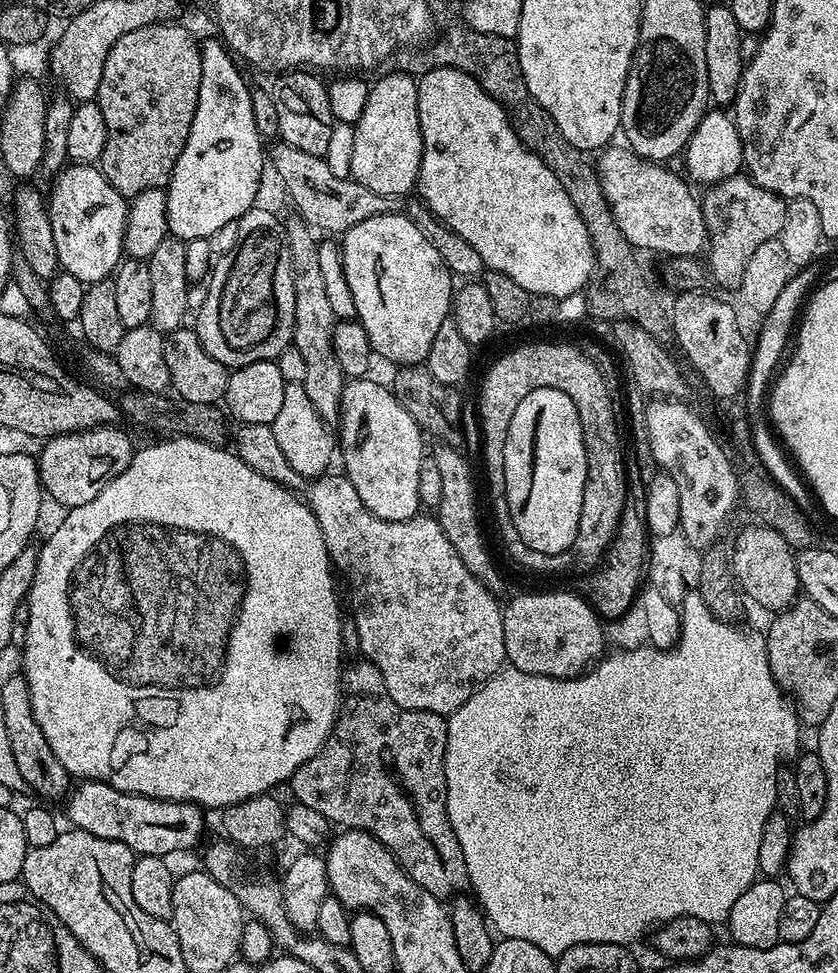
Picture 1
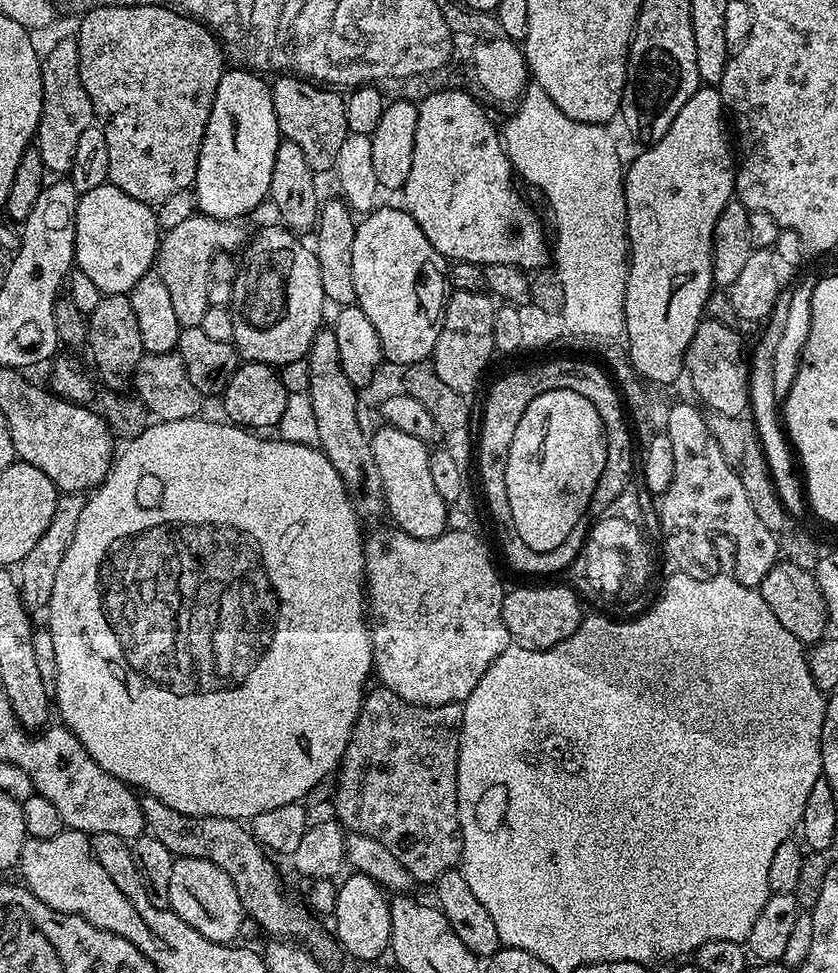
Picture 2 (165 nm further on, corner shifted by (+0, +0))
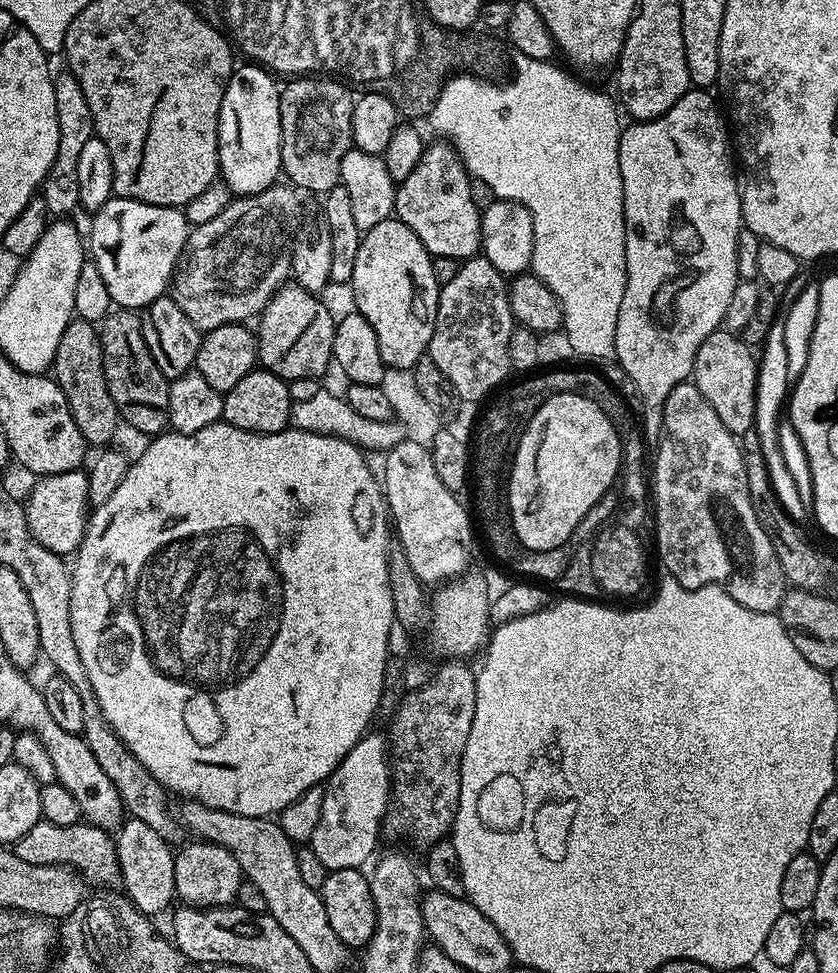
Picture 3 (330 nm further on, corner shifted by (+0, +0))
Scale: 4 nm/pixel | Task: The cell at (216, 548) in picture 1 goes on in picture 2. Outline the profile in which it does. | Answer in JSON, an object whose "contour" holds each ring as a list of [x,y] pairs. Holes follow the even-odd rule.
{"contour":[[[193,418],[193,419],[190,419],[190,420],[161,420],[161,421],[159,421],[159,422],[152,422],[152,423],[149,423],[149,424],[148,424],[148,426],[147,426],[147,428],[145,428],[145,429],[144,429],[144,430],[142,430],[142,432],[141,432],[141,433],[140,433],[140,434],[138,434],[138,436],[137,436],[137,437],[134,437],[134,438],[132,438],[132,439],[129,439],[129,440],[128,440],[128,441],[127,441],[127,443],[125,443],[125,444],[124,444],[124,445],[123,445],[123,446],[125,446],[125,448],[124,448],[124,453],[122,453],[122,454],[121,454],[121,456],[120,456],[120,453],[119,453],[119,455],[117,455],[117,456],[116,456],[116,457],[115,457],[115,460],[114,460],[114,463],[113,463],[113,465],[112,465],[112,467],[111,467],[111,468],[109,468],[109,469],[108,469],[108,475],[107,475],[107,476],[105,476],[105,478],[104,478],[104,480],[103,480],[103,481],[102,481],[102,483],[101,483],[101,484],[100,484],[100,486],[99,486],[99,488],[97,488],[97,489],[95,489],[95,491],[93,491],[93,492],[92,492],[92,493],[91,493],[91,495],[89,495],[89,496],[88,496],[88,497],[87,497],[87,499],[85,499],[85,501],[84,501],[84,509],[83,509],[83,510],[82,510],[82,518],[78,518],[78,530],[74,530],[74,542],[70,542],[70,550],[66,550],[66,558],[62,558],[62,566],[58,566],[58,579],[56,579],[56,581],[55,581],[55,582],[54,582],[54,594],[50,594],[50,602],[49,602],[49,603],[48,603],[48,607],[47,607],[47,611],[48,611],[48,613],[47,613],[47,615],[48,615],[48,614],[49,614],[49,616],[48,616],[48,632],[49,632],[49,634],[50,634],[50,635],[52,635],[52,636],[49,636],[49,637],[50,637],[50,643],[52,643],[52,645],[53,645],[53,646],[54,646],[54,654],[55,654],[55,655],[56,655],[56,683],[55,683],[55,685],[54,685],[54,708],[55,708],[55,711],[56,711],[56,708],[57,708],[57,710],[58,710],[58,711],[60,711],[60,716],[61,716],[61,718],[62,718],[62,719],[64,719],[64,720],[61,720],[61,721],[62,721],[62,724],[63,724],[63,727],[66,727],[66,728],[68,728],[68,729],[70,729],[70,731],[72,731],[72,733],[73,733],[73,734],[74,734],[74,735],[76,735],[76,737],[77,737],[77,738],[78,738],[78,742],[82,742],[82,746],[86,746],[86,750],[87,750],[87,751],[88,751],[88,753],[89,753],[89,754],[90,754],[90,758],[91,758],[91,759],[92,759],[92,760],[93,760],[93,761],[94,761],[94,762],[98,762],[98,766],[102,766],[102,770],[106,770],[106,774],[110,774],[110,775],[111,775],[111,776],[113,776],[113,777],[114,777],[114,778],[118,778],[118,779],[119,779],[119,780],[120,780],[120,781],[122,781],[122,783],[123,783],[123,784],[126,784],[126,785],[128,785],[128,787],[129,787],[129,788],[131,788],[131,789],[133,789],[133,790],[139,790],[139,791],[140,791],[140,792],[141,792],[141,793],[144,793],[144,794],[147,794],[147,795],[149,795],[149,796],[153,796],[153,797],[154,797],[154,798],[158,798],[158,802],[166,802],[166,806],[170,806],[170,810],[178,810],[178,814],[190,814],[190,815],[191,815],[191,816],[221,816],[221,817],[222,817],[222,818],[230,818],[230,819],[231,819],[231,820],[238,820],[238,821],[241,821],[241,822],[248,822],[248,821],[251,821],[251,819],[252,819],[252,817],[253,817],[253,816],[257,816],[257,815],[258,815],[258,814],[262,814],[262,810],[274,810],[274,809],[275,809],[275,808],[276,808],[276,807],[277,807],[277,806],[286,806],[286,805],[287,805],[287,804],[298,804],[298,803],[301,803],[301,801],[303,801],[303,800],[304,800],[304,799],[305,799],[305,798],[304,798],[304,797],[303,797],[303,796],[304,796],[304,795],[306,795],[306,794],[307,794],[307,792],[312,792],[312,791],[314,791],[314,790],[315,790],[315,788],[316,788],[316,787],[318,787],[318,786],[319,786],[319,784],[320,784],[320,783],[322,783],[322,782],[323,782],[323,780],[324,780],[324,779],[326,779],[326,778],[327,778],[327,776],[328,776],[328,775],[330,775],[330,774],[331,774],[331,772],[332,772],[332,775],[333,775],[333,773],[335,773],[335,772],[336,772],[336,771],[337,771],[337,769],[339,769],[339,767],[340,767],[340,759],[341,759],[341,758],[343,758],[343,757],[344,757],[344,751],[345,751],[345,750],[346,750],[346,746],[347,746],[347,745],[348,745],[348,743],[349,743],[349,742],[350,742],[350,738],[351,738],[351,737],[352,737],[352,727],[354,727],[354,725],[356,725],[356,719],[357,719],[357,718],[358,718],[358,714],[359,714],[359,713],[360,713],[360,706],[361,706],[361,704],[363,704],[363,702],[364,702],[364,697],[365,697],[365,695],[366,695],[366,687],[365,687],[365,688],[364,688],[364,683],[366,683],[366,682],[367,682],[367,680],[368,680],[368,676],[369,676],[369,680],[370,680],[370,677],[371,677],[371,676],[372,676],[372,675],[373,675],[373,672],[374,672],[374,669],[373,669],[373,667],[372,667],[372,643],[371,643],[371,642],[370,642],[370,634],[369,634],[369,633],[368,633],[368,622],[367,622],[367,619],[366,619],[366,588],[365,588],[365,585],[364,585],[364,583],[365,583],[365,579],[364,579],[364,541],[365,541],[365,537],[364,537],[364,536],[363,536],[363,535],[362,535],[362,532],[361,532],[361,536],[360,536],[360,527],[362,527],[362,521],[361,521],[361,519],[360,519],[360,517],[359,517],[359,516],[357,516],[357,515],[356,515],[356,511],[355,511],[355,510],[354,510],[354,506],[353,506],[353,505],[352,505],[352,498],[351,498],[351,496],[349,496],[349,495],[348,495],[348,491],[347,491],[347,490],[346,490],[346,486],[345,486],[345,485],[344,485],[344,483],[343,483],[343,482],[342,482],[342,478],[340,478],[340,477],[339,477],[339,476],[338,476],[338,470],[334,470],[334,466],[330,466],[330,458],[326,458],[326,454],[325,454],[325,453],[324,453],[324,452],[322,452],[322,451],[320,451],[320,449],[319,449],[319,447],[315,447],[315,448],[311,448],[311,447],[310,447],[310,446],[302,446],[302,445],[301,445],[301,444],[298,444],[298,443],[296,443],[296,442],[286,442],[286,441],[285,441],[285,440],[281,440],[281,439],[279,439],[279,438],[273,438],[273,440],[263,440],[263,438],[262,438],[262,437],[260,437],[260,436],[263,436],[263,435],[260,435],[260,434],[257,434],[257,433],[256,433],[256,432],[255,432],[255,431],[252,431],[252,430],[249,430],[249,429],[246,429],[246,428],[241,428],[241,427],[240,427],[240,425],[239,425],[239,424],[233,424],[233,423],[231,423],[231,422],[223,422],[223,423],[224,423],[224,424],[215,424],[215,422],[214,422],[214,421],[212,421],[212,420],[204,420],[204,419],[205,419],[205,418]]]}

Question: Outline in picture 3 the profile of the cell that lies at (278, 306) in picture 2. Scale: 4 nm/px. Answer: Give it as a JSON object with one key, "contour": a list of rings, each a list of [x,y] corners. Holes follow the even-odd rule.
{"contour":[[[288,282],[274,293],[258,317],[260,328],[256,332],[256,347],[259,363],[285,382],[307,376],[323,377],[328,364],[330,368],[333,363],[336,320],[320,299],[317,293],[307,292],[295,282]]]}

